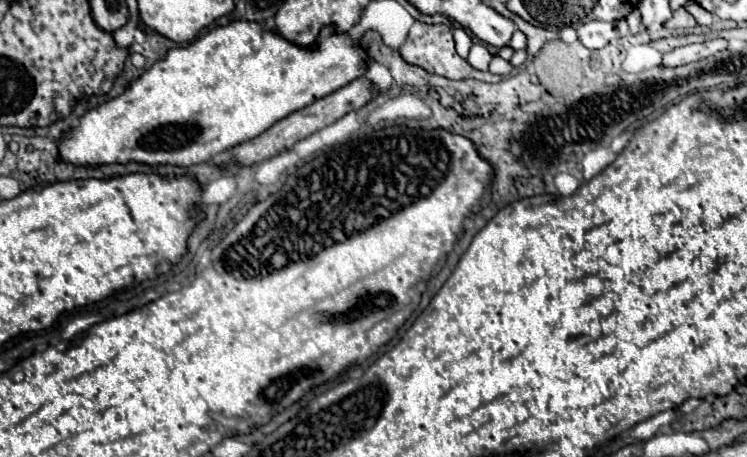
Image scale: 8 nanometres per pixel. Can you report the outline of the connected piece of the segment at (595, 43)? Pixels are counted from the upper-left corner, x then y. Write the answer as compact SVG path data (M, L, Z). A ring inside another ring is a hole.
M626 19L618 21L590 21L578 29L578 39L588 49L600 49L608 45L608 41L624 37L628 33Z

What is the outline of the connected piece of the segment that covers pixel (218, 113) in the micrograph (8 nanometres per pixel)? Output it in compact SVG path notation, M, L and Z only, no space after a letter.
M232 21L226 27L208 31L190 45L170 49L164 59L156 61L132 81L122 95L88 109L80 117L80 125L62 135L60 157L72 161L72 165L126 165L130 161L142 165L198 165L234 145L258 137L286 115L358 79L364 75L364 61L364 49L352 45L348 35L334 33L332 27L324 27L318 37L318 49L308 51L272 33L262 23Z

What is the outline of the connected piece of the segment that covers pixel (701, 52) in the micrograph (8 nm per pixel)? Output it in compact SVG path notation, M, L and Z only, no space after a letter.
M710 39L710 41L704 41L704 43L694 43L694 45L686 45L686 47L678 47L670 53L664 55L664 65L684 65L684 63L690 63L690 61L700 61L700 59L706 59L706 57L712 57L716 55L718 51L724 51L728 47L728 41L726 39Z

